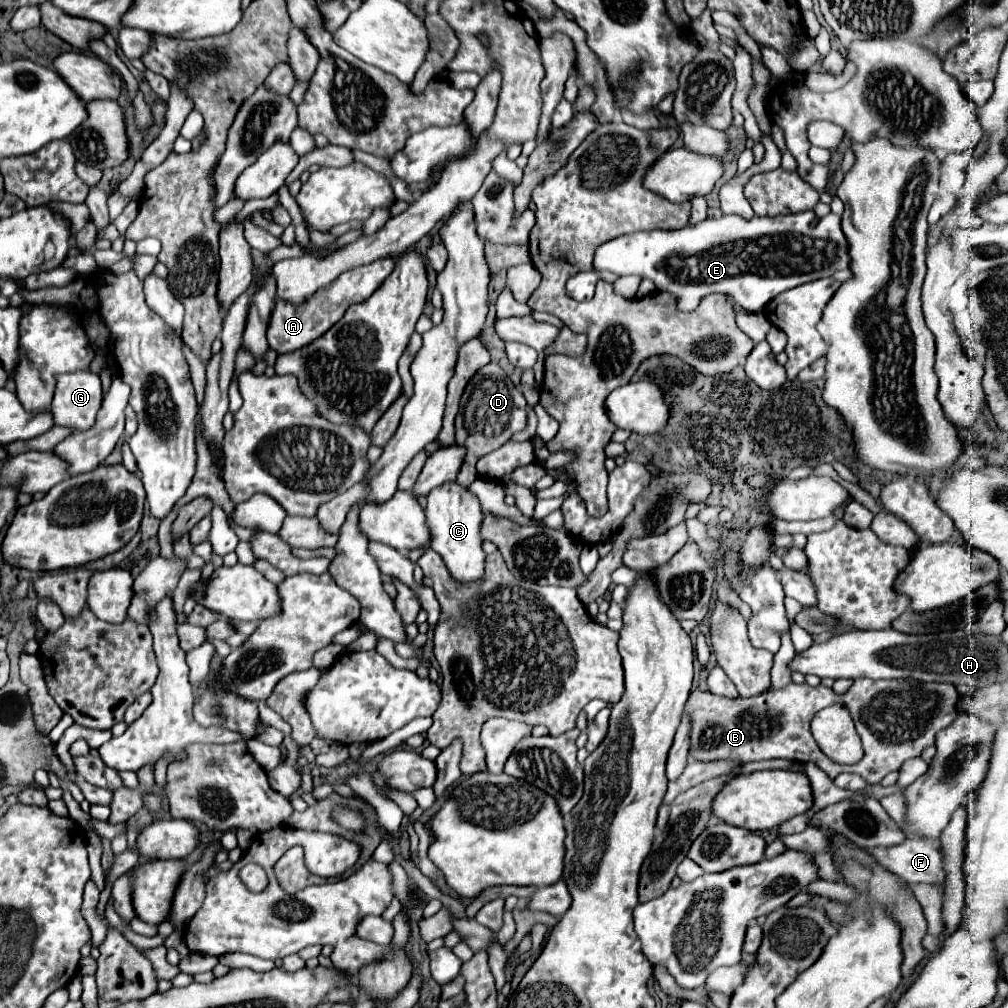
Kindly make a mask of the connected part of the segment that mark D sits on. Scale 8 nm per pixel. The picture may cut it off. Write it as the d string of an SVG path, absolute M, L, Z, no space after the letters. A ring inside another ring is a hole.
M497 363L481 367L469 379L469 385L465 387L465 391L461 395L461 407L459 407L459 413L455 419L455 439L459 445L467 447L465 463L457 475L457 481L461 485L469 487L477 479L477 469L475 469L477 459L499 449L505 441L511 439L511 435L515 431L525 429L525 425L527 425L525 407L527 405L523 399L525 397L519 391L519 387L509 379L509 375ZM519 401L523 401L523 407L519 405Z

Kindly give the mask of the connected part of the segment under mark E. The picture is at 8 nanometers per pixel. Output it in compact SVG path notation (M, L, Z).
M813 211L753 217L751 221L739 215L723 215L719 219L705 219L697 225L687 225L675 231L637 231L603 243L595 251L595 269L609 269L617 275L637 275L651 279L659 291L667 291L677 299L681 311L693 311L703 297L711 293L729 293L735 303L749 311L761 311L773 297L797 285L831 277L837 269L849 267L847 239L841 231L841 217L829 213L813 221Z

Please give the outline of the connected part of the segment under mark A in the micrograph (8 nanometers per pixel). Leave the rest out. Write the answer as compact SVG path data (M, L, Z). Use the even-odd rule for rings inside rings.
M387 257L387 259L377 259L369 265L361 265L357 269L349 269L341 273L341 277L325 285L325 289L317 289L317 293L313 293L313 297L309 297L309 301L303 301L301 305L293 305L277 297L273 307L273 317L269 317L269 329L267 329L269 347L275 349L279 355L283 355L309 345L311 341L321 337L329 327L333 327L343 317L343 313L351 303L361 303L369 299L371 293L377 291L379 285L391 275L393 267L395 261Z

